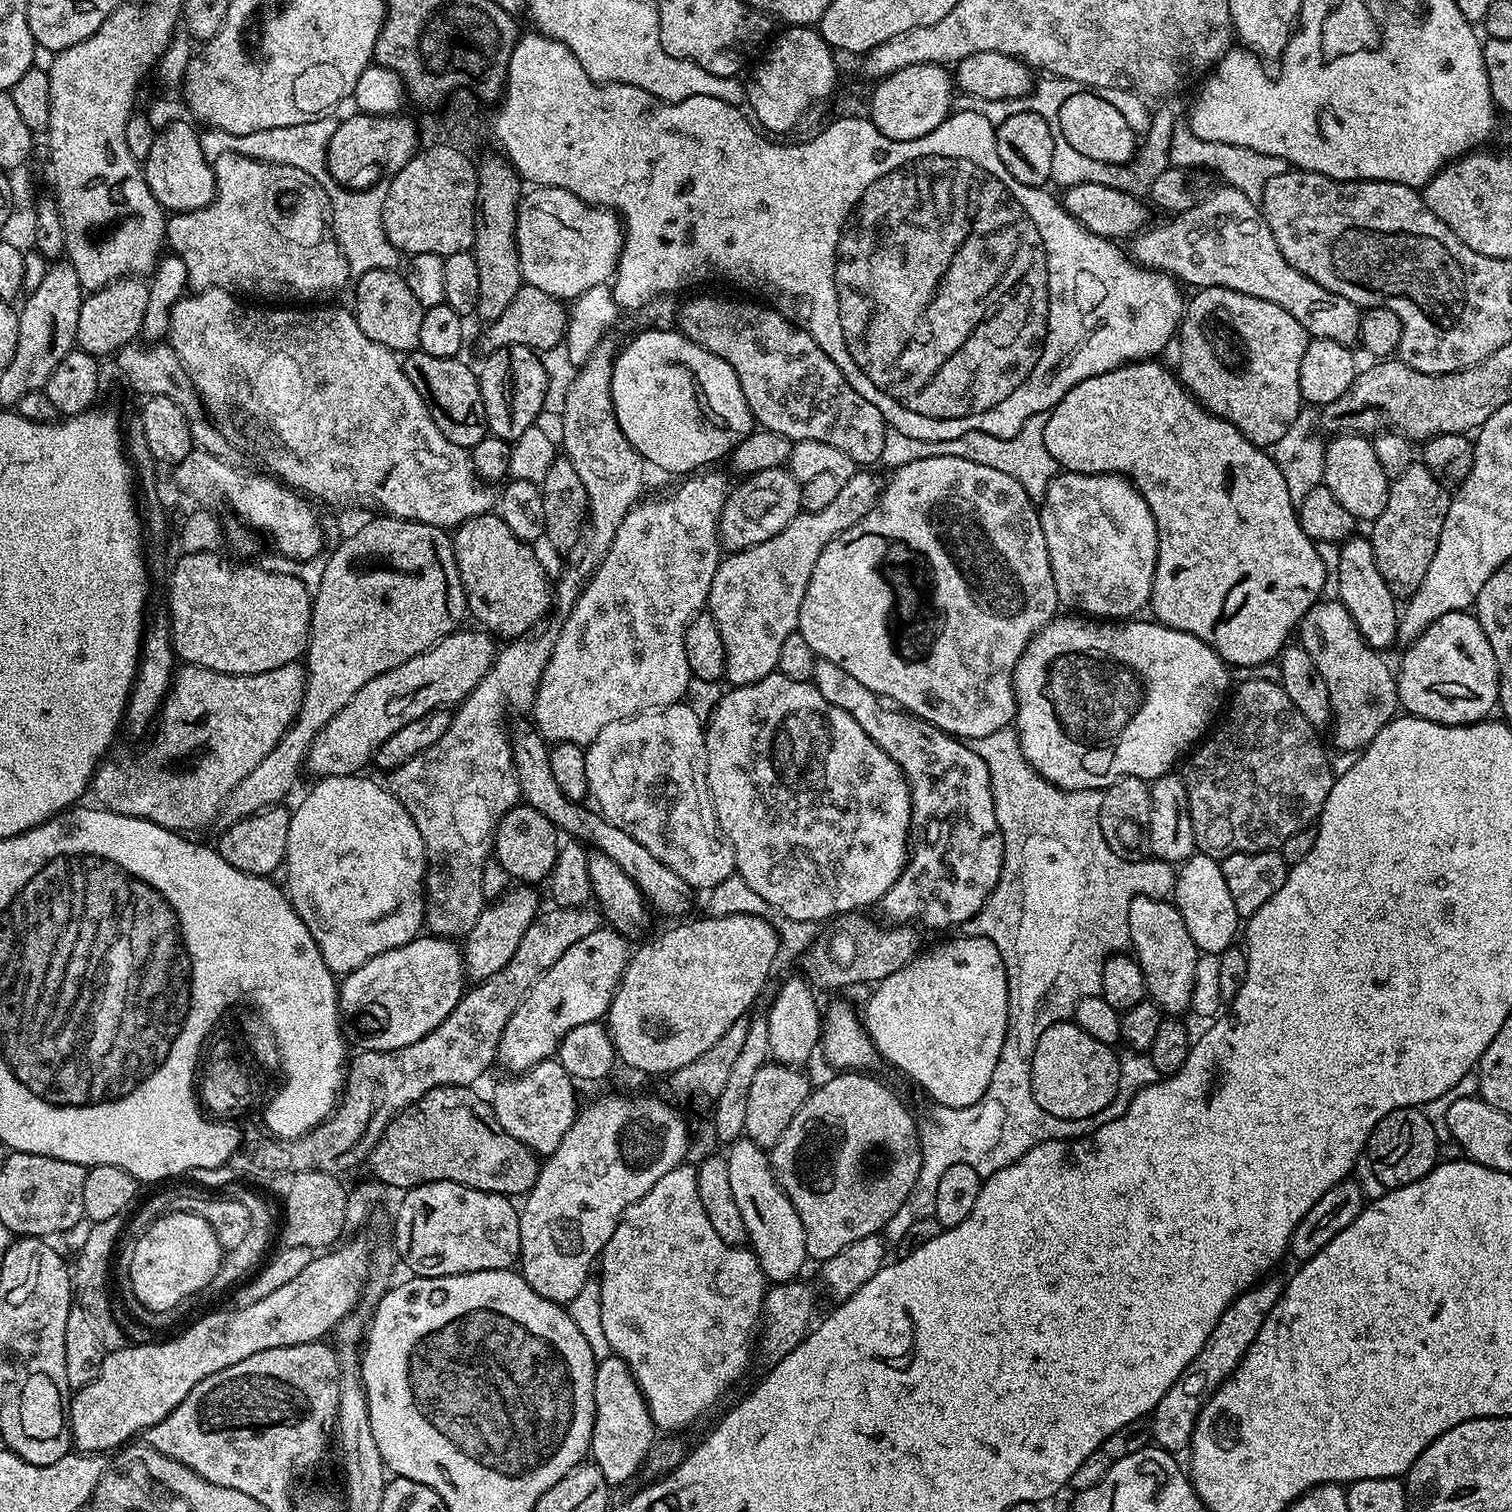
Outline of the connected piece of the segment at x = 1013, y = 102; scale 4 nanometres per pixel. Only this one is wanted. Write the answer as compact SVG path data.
M1045 77L1044 81L1040 81L1035 85L1034 92L1029 93L1026 97L1018 99L984 99L975 98L973 95L961 93L954 100L954 108L957 112L970 112L982 114L987 121L992 125L998 125L1006 121L1007 118L1014 114L1028 112L1036 112L1040 117L1046 118L1046 122L1050 126L1051 136L1054 138L1054 162L1051 164L1051 181L1058 184L1060 188L1065 188L1070 185L1110 185L1117 187L1120 180L1118 178L1124 172L1123 165L1114 163L1102 163L1097 159L1086 158L1080 155L1078 150L1074 150L1070 142L1061 132L1060 112L1062 103L1066 102L1067 98L1073 97L1083 91L1084 86L1080 82L1075 82L1073 79L1062 79L1060 77Z

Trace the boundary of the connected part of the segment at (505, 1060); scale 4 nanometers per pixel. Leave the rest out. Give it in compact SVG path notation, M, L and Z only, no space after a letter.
M601 926L594 934L574 942L550 970L543 972L526 994L522 1006L506 1022L506 1030L496 1048L498 1064L509 1068L507 1071L512 1074L525 1072L538 1062L555 1057L561 1040L570 1030L597 1023L612 1004L612 996L630 959L630 947L624 940L627 939L621 933Z

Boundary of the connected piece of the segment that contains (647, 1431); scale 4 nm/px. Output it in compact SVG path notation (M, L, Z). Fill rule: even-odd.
M610 1355L599 1361L594 1374L596 1421L592 1427L591 1459L609 1485L624 1484L649 1459L654 1448L654 1425L642 1390L621 1356Z

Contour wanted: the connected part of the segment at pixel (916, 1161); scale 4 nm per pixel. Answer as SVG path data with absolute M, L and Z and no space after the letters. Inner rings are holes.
M844 1070L839 1074L834 1074L830 1080L821 1088L812 1088L811 1091L809 1091L808 1097L805 1098L804 1104L801 1106L798 1112L794 1114L794 1118L790 1119L790 1124L787 1126L785 1133L782 1134L780 1141L778 1141L778 1143L770 1149L770 1159L772 1162L772 1170L776 1173L776 1182L780 1185L780 1189L782 1189L782 1191L790 1198L790 1202L794 1206L794 1210L802 1222L802 1230L804 1231L804 1237L806 1238L808 1260L812 1262L814 1262L814 1260L816 1260L816 1262L823 1262L828 1260L838 1254L840 1250L844 1250L852 1243L858 1242L859 1239L864 1239L867 1236L877 1235L877 1233L879 1233L885 1228L885 1226L887 1226L887 1224L890 1222L890 1218L894 1218L894 1214L898 1214L898 1206L902 1206L906 1202L906 1198L910 1194L910 1190L914 1190L914 1182L918 1178L918 1170L920 1169L920 1150L922 1147L922 1136L919 1136L919 1134L916 1133L916 1124L914 1121L912 1121L912 1116L910 1113L908 1113L907 1106L904 1105L902 1101L896 1100L895 1094L892 1093L891 1090L888 1089L882 1081L875 1080L874 1077L868 1075L872 1074L865 1074L860 1070Z

